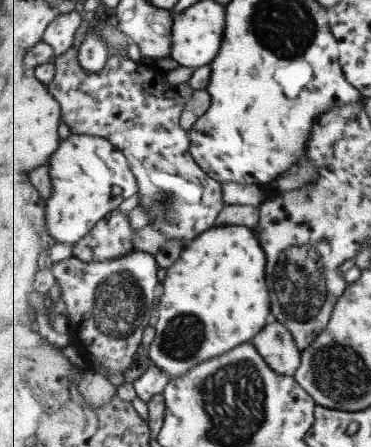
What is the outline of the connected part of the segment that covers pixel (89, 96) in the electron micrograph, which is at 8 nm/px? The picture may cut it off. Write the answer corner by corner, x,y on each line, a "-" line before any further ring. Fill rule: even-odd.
75,47
75,49
69,49
65,55
56,56
53,60
56,65
56,76
55,79
48,85
50,92
58,98
58,102
62,105
62,119
65,121
66,125
69,127
71,133
73,134
89,134
99,137
106,137
111,143
118,146
119,150
122,150
126,154
126,158
130,161
131,169
134,170
135,177
138,178
139,183
139,196
138,201
139,206
144,207
148,212
148,215
152,217
150,224
155,229
160,229
168,239
186,239
186,241
194,240
198,235
206,232
209,228
213,228
217,217
221,213
221,209
225,205
224,195
222,190
222,184
213,177
209,177
206,171
195,161
195,158
191,155
190,145
192,141
190,140
190,132
183,129
181,124
181,117
183,110
186,107
188,100
185,97
179,95
176,85
171,85
167,81
167,70
160,69
154,64
142,64
139,61
132,61
123,53
119,55
110,56
107,65
100,72
92,72
85,69
81,62
79,61
79,51
80,49

